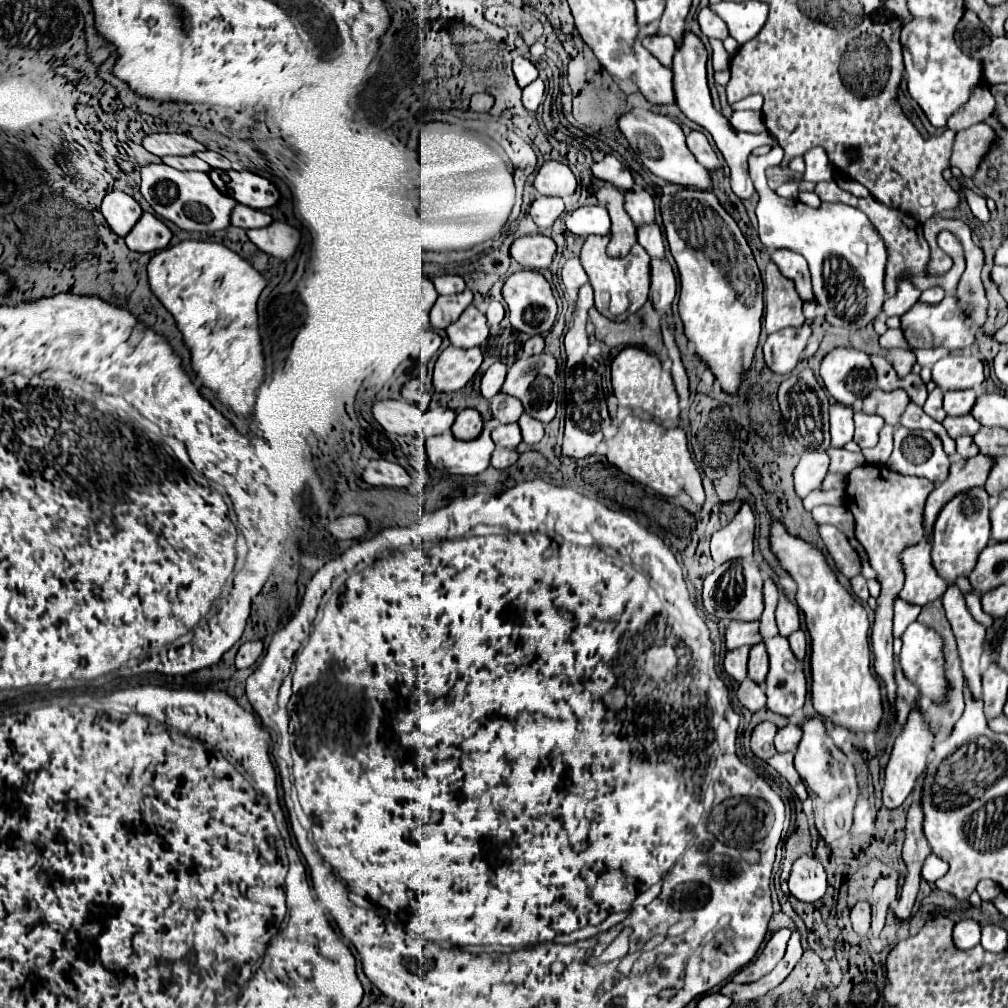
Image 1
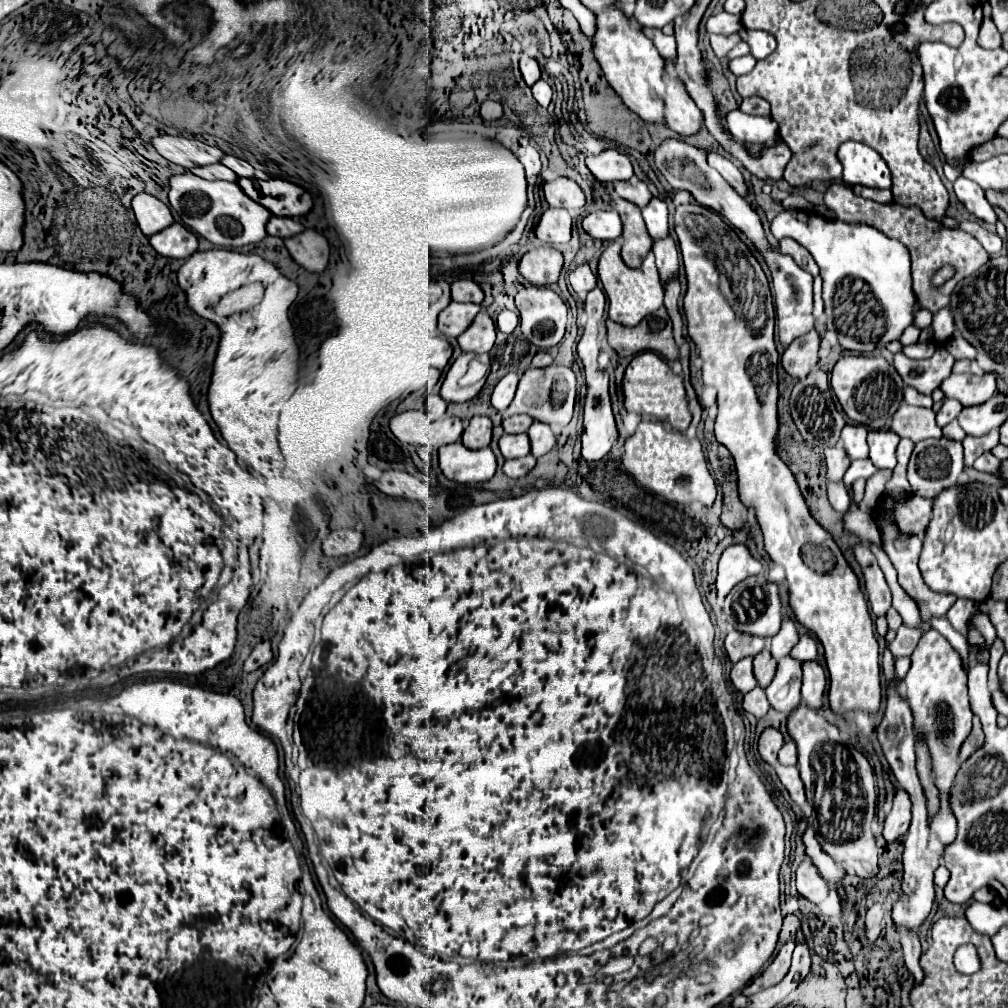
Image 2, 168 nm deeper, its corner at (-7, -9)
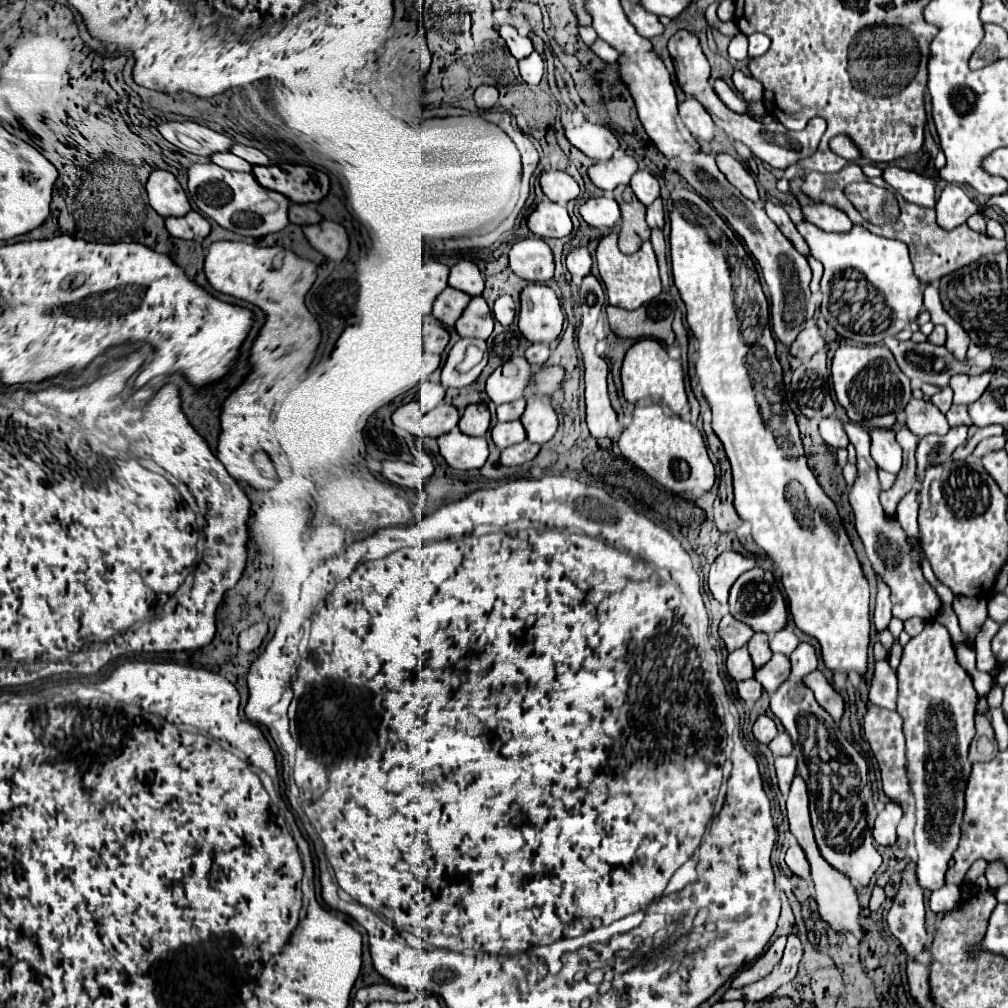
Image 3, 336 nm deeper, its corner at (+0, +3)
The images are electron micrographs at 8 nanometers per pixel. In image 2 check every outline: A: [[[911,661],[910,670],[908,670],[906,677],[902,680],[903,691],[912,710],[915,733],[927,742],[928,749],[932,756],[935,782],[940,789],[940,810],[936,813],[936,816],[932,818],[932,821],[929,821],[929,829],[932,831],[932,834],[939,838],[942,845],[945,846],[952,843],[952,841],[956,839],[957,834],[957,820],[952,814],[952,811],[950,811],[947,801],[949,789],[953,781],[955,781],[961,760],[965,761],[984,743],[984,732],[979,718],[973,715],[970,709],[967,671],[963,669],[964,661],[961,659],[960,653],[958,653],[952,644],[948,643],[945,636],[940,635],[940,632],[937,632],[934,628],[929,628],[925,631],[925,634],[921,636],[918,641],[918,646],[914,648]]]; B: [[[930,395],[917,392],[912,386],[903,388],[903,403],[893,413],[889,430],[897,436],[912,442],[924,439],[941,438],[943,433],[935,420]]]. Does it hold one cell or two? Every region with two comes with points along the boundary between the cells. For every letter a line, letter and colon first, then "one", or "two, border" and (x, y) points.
A: two, border (973, 715), (970, 730), (961, 742), (958, 750), (961, 759)
B: two, border (903, 403), (920, 405), (930, 409)

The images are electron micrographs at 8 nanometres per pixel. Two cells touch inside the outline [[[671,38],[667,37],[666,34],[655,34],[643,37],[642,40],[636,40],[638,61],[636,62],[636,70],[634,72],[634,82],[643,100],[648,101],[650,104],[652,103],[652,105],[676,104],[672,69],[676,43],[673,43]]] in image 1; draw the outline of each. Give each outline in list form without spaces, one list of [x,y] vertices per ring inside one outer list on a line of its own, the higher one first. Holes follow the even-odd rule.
[[[655,34],[649,37],[643,37],[641,44],[646,51],[656,57],[665,67],[672,66],[673,55],[675,55],[675,44],[672,37],[666,34]]]
[[[636,40],[638,61],[634,72],[634,82],[643,100],[652,105],[676,104],[674,95],[673,69],[665,67],[655,56],[646,51],[641,40]]]

